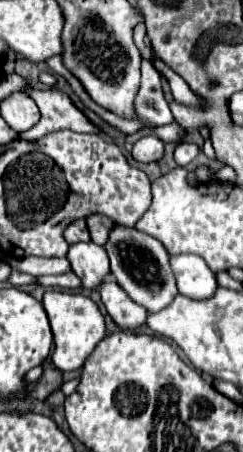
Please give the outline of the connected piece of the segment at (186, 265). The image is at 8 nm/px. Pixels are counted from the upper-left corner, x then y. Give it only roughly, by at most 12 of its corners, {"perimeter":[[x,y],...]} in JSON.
{"perimeter":[[197,254],[171,256],[177,290],[211,298],[215,274]]}

